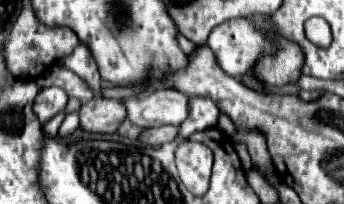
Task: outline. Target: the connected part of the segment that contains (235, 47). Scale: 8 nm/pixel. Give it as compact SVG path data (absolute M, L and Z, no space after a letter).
M233 18L233 20L227 20L225 24L219 24L217 28L213 28L213 32L209 34L209 44L211 44L211 50L215 52L221 68L225 72L229 72L231 76L239 78L247 72L251 72L255 68L255 64L263 58L263 56L273 56L277 52L277 46L273 46L275 36L265 36L265 32L261 32L249 18Z

